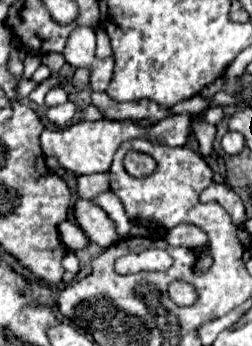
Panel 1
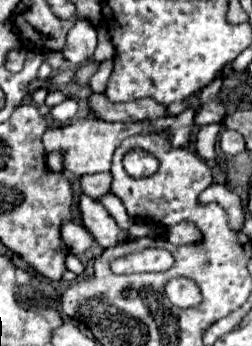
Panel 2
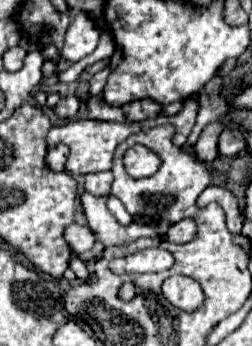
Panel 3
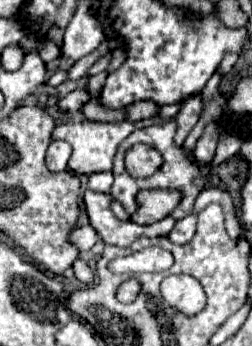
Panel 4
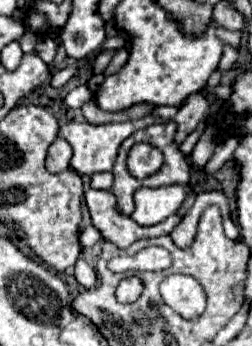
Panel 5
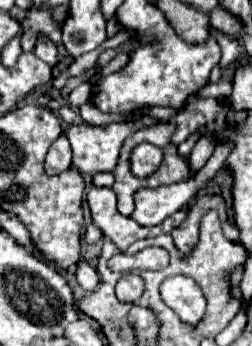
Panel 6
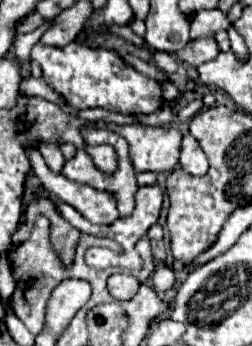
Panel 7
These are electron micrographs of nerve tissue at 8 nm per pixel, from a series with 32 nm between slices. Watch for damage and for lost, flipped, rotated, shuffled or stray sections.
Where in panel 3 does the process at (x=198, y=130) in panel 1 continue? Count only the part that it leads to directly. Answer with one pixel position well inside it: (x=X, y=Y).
(x=206, y=148)

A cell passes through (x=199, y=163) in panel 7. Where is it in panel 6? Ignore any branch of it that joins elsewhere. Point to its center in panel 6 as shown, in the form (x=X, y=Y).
(x=59, y=159)

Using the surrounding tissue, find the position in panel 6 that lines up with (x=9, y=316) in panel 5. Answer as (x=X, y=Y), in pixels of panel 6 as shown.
(x=9, y=316)

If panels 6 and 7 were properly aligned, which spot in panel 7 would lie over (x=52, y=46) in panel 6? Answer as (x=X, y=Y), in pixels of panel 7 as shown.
(x=199, y=46)

